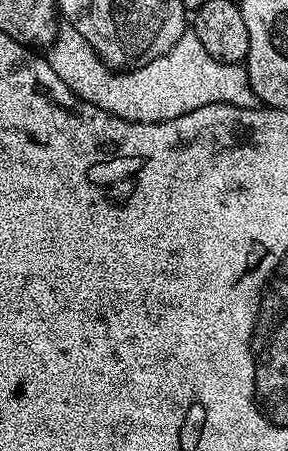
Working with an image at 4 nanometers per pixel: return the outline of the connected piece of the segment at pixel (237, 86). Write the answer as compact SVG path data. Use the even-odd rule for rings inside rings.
M62 23L57 29L57 36L53 43L47 49L47 59L51 70L55 70L55 74L59 74L59 78L63 78L63 82L67 82L67 86L79 98L83 98L87 102L91 102L91 106L99 106L99 110L107 110L107 114L115 114L124 120L130 120L132 124L158 124L164 120L171 118L179 118L183 114L187 114L191 110L199 110L199 106L211 106L212 104L234 104L240 108L255 108L258 107L259 101L257 95L253 93L251 82L248 74L245 73L244 67L240 64L224 64L215 58L211 58L211 54L207 54L207 50L203 50L203 42L199 42L199 38L192 30L186 30L179 38L179 42L175 42L175 46L171 46L171 50L163 58L155 58L155 62L147 62L147 66L142 68L131 68L128 70L114 70L108 64L102 62L93 51L93 48L87 42L87 38L83 38L83 34L79 34L79 30L75 30L71 25Z

